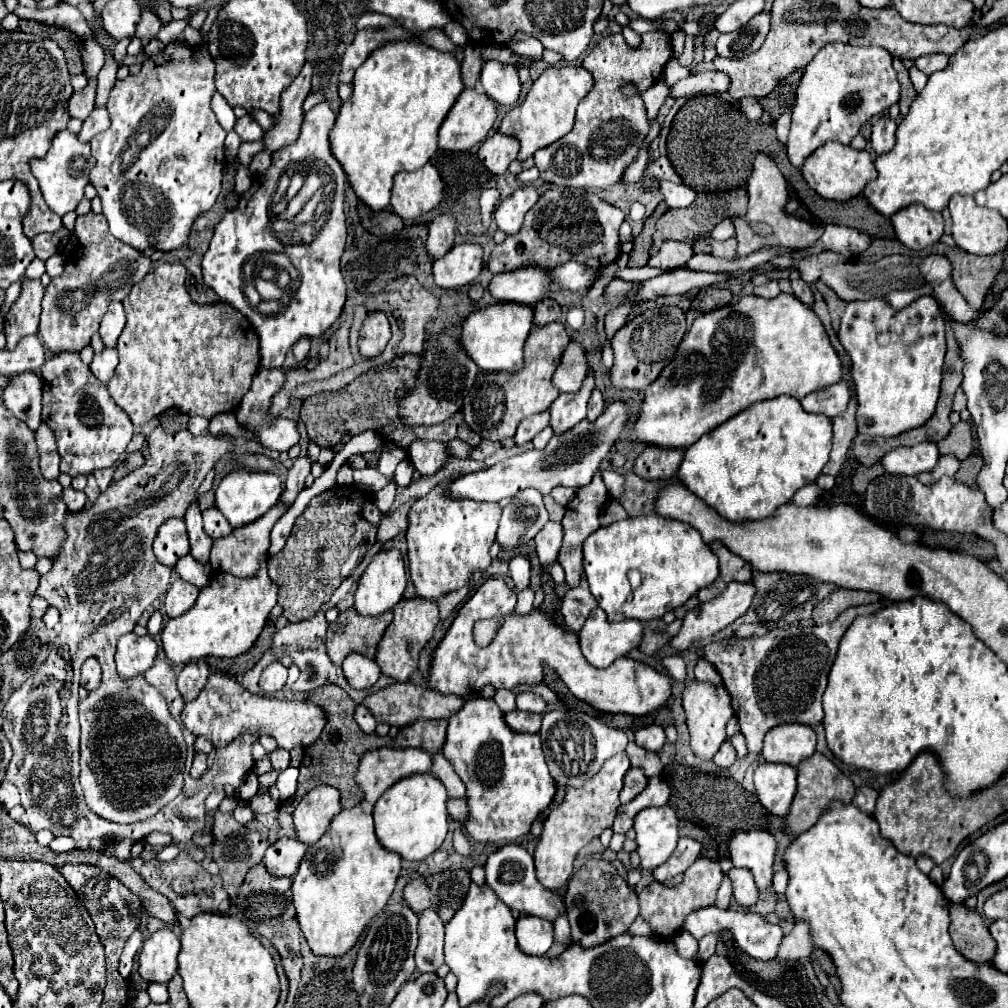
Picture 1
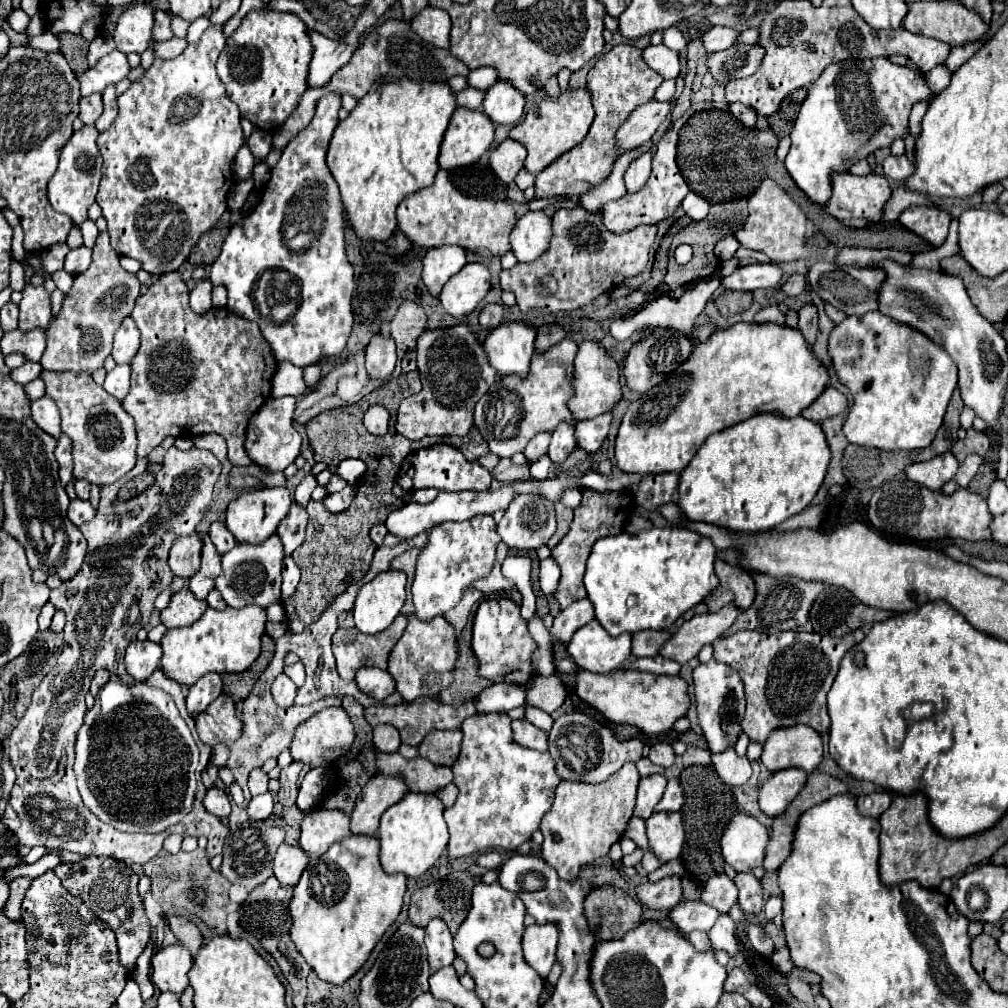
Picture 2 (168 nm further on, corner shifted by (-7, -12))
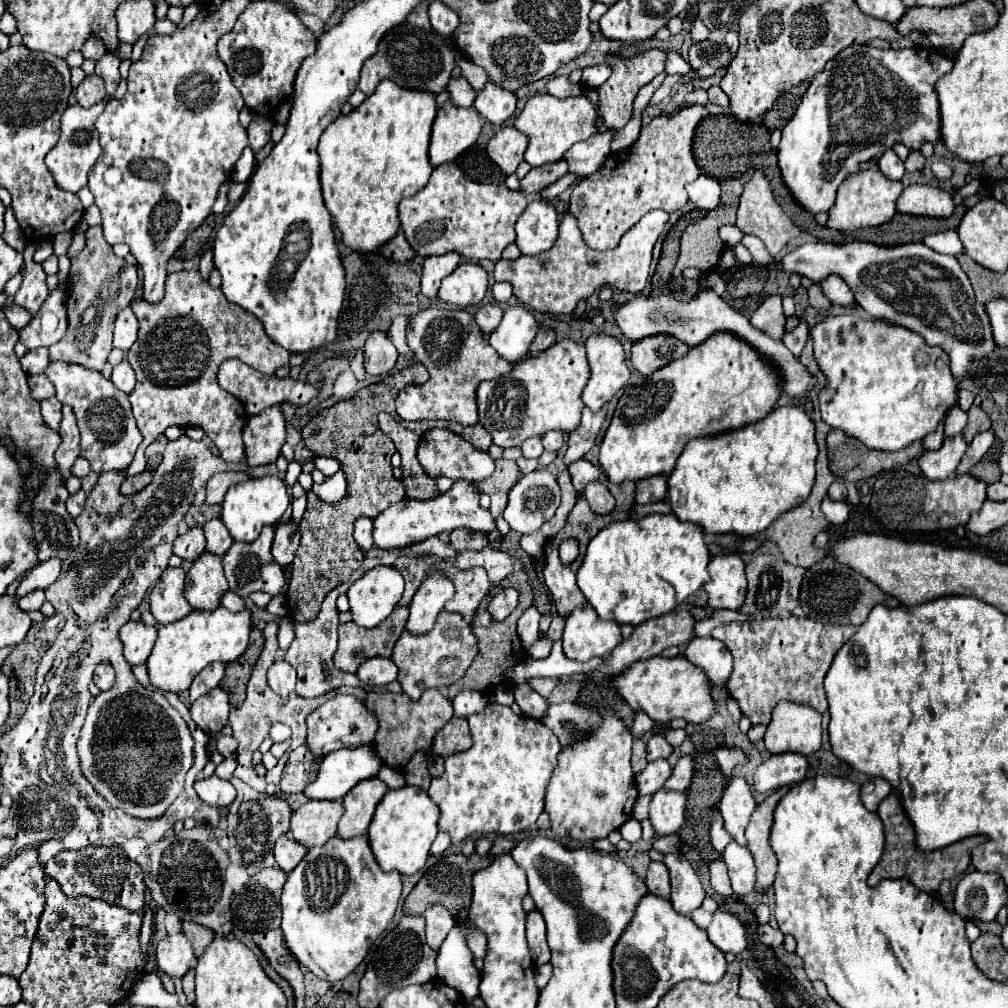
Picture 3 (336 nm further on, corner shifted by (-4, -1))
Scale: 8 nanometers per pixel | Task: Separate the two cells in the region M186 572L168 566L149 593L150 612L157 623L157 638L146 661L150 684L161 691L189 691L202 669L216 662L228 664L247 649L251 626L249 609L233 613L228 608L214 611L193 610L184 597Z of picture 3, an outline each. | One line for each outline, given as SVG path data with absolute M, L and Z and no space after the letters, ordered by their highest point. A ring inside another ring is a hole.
M168 566L149 593L150 612L157 625L168 625L184 619L193 610L184 597L186 572L182 567Z
M228 608L214 611L192 610L190 615L169 623L157 625L157 638L146 661L150 684L161 691L182 693L189 691L192 681L202 669L216 662L228 664L238 659L247 649L251 630L249 609L233 613Z

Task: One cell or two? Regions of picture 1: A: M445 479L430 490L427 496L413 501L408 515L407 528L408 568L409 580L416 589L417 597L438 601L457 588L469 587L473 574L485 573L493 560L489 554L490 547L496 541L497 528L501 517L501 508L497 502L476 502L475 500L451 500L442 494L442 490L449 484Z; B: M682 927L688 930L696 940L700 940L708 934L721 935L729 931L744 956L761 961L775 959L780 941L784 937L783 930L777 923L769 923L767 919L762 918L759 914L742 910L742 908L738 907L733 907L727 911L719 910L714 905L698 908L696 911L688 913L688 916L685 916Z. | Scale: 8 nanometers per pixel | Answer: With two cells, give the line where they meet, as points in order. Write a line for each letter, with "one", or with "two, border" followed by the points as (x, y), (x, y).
A: one
B: one

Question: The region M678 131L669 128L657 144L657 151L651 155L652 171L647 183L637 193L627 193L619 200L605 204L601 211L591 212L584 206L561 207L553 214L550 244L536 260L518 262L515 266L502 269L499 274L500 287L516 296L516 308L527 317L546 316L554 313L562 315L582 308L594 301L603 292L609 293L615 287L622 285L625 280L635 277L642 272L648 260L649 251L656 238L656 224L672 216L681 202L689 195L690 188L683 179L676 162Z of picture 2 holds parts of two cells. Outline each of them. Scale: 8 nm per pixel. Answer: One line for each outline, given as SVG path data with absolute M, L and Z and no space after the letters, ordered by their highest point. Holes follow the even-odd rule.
M669 128L657 144L657 151L651 155L652 171L647 183L637 193L627 193L619 200L611 201L601 208L601 219L608 231L619 235L642 225L656 225L672 216L681 202L689 195L690 188L683 179L676 162L678 131Z
M580 204L557 209L553 214L551 227L550 244L542 255L531 262L518 262L512 268L502 269L499 274L501 289L515 294L517 310L521 308L521 312L529 314L527 317L551 317L553 313L562 315L572 312L590 304L603 292L609 293L625 280L635 277L645 269L650 259L649 251L657 232L656 225L642 225L616 235L604 227L600 211L591 212Z

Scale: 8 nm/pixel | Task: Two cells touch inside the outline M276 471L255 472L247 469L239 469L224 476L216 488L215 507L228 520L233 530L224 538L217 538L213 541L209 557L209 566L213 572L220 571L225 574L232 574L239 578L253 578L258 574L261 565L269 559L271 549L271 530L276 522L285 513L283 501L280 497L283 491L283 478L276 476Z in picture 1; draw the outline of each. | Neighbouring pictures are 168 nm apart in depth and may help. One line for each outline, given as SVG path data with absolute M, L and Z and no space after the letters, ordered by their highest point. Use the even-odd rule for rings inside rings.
M239 469L221 479L216 488L215 507L228 520L233 529L255 523L279 503L283 491L283 478L282 476L278 478L276 473L276 471L255 472Z
M283 501L275 504L267 515L262 516L255 523L233 529L228 536L213 541L209 557L209 566L213 572L220 571L239 578L253 578L258 574L261 565L269 559L271 549L271 530L285 513Z

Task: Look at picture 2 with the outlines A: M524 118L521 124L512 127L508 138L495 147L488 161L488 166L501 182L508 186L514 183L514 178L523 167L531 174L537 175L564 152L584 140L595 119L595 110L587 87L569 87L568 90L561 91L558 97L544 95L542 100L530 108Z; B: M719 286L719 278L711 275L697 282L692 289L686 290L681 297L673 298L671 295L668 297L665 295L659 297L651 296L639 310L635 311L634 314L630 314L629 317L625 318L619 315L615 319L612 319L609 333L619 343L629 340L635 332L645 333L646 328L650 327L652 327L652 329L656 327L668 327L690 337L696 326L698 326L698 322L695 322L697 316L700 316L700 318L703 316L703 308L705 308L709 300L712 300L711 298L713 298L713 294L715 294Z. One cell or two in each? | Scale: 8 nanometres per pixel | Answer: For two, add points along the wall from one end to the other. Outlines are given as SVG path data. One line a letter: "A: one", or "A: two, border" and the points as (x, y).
A: two, border (508, 138), (515, 139), (526, 149), (524, 166)
B: one

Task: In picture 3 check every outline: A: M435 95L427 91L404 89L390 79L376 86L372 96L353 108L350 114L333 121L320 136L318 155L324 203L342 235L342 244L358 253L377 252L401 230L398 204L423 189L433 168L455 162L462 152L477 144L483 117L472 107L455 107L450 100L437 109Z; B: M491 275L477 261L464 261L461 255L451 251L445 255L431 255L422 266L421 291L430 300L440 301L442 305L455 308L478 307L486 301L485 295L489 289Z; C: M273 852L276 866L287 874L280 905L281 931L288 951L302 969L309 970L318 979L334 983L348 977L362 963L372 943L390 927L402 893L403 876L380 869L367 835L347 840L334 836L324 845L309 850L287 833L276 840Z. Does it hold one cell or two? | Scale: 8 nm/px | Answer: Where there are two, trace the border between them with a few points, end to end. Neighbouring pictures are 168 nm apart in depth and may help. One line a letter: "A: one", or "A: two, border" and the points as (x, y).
A: two, border (437, 109), (431, 125), (427, 151), (427, 158), (433, 167)
B: two, border (463, 260), (441, 281), (436, 293), (437, 298)
C: two, border (308, 849), (293, 869), (286, 873)

